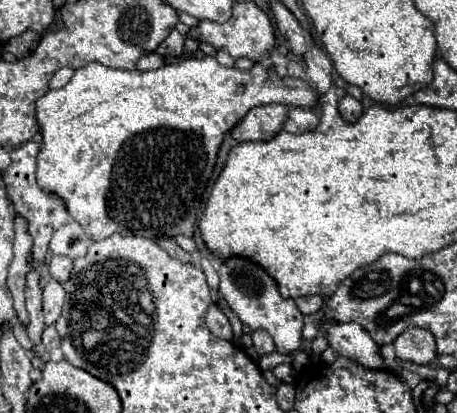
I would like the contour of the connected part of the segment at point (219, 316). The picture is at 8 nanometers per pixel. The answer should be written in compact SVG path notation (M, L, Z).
M216 305L208 307L208 311L206 311L206 325L212 331L212 335L222 337L222 339L234 339L232 327L228 323L228 317Z

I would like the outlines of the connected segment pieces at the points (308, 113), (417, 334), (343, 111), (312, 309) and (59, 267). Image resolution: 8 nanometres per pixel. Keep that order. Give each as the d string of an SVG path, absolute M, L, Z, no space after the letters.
M292 105L290 111L288 111L288 119L284 123L284 131L302 133L302 131L316 129L316 125L318 125L318 115L312 109Z
M408 327L396 341L396 357L402 361L412 361L419 365L428 365L436 358L436 341L432 331L422 327Z
M342 97L340 101L338 101L338 111L340 111L340 115L342 115L342 119L346 119L346 121L350 121L350 123L354 123L360 115L362 115L362 103L358 101L358 99L354 99L354 97Z
M308 295L308 297L296 299L296 305L298 305L298 309L300 309L304 315L316 313L316 311L322 307L322 303L324 303L324 299L322 299L320 295Z
M54 255L48 263L50 267L50 275L58 281L58 283L66 283L68 277L70 277L70 271L72 271L72 259L70 257L64 257L64 255Z

